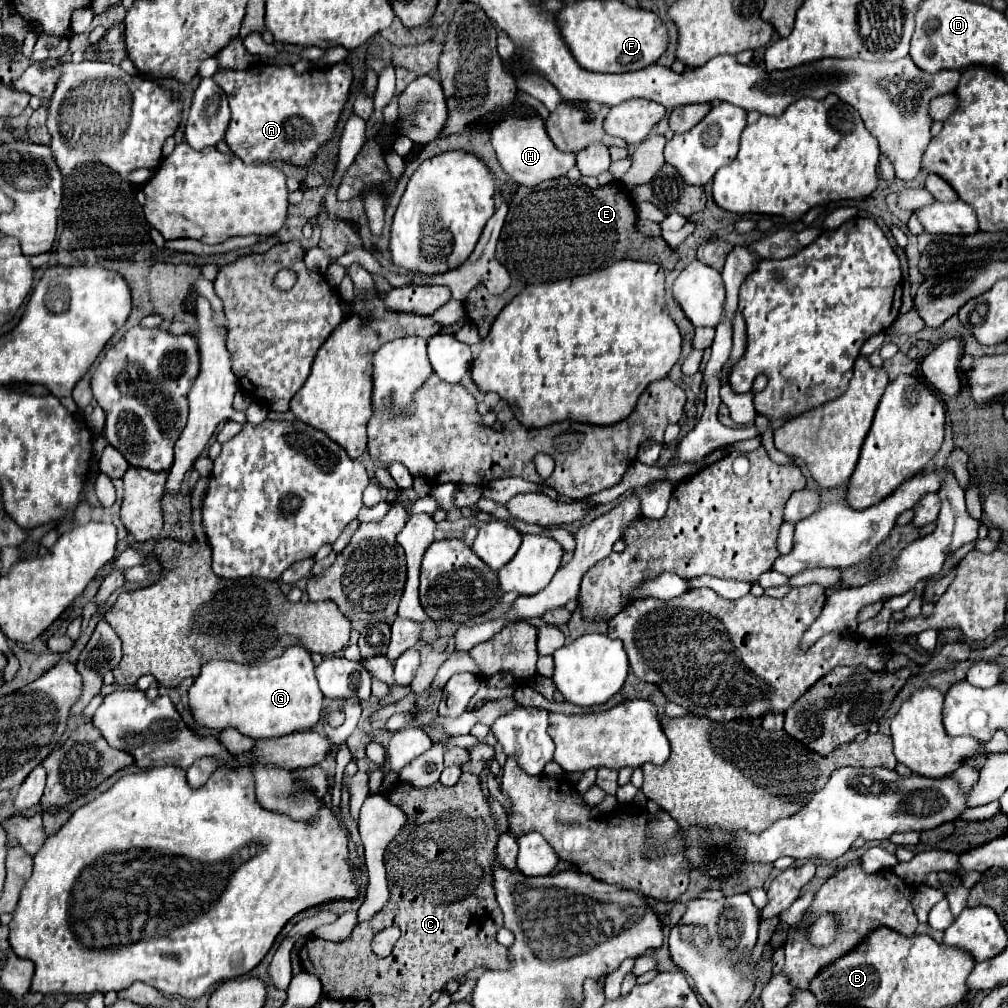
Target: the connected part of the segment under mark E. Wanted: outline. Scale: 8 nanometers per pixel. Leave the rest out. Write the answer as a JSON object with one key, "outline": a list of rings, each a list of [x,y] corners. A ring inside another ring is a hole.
{"outline":[[[560,177],[538,187],[518,187],[496,247],[496,259],[508,269],[512,285],[502,295],[490,295],[482,283],[476,285],[464,301],[466,315],[478,327],[480,339],[484,339],[502,307],[526,285],[586,275],[606,269],[620,259],[658,263],[668,269],[670,253],[674,269],[678,251],[670,251],[662,237],[646,239],[636,231],[636,209],[622,185],[588,189],[584,183],[570,183],[566,177]]]}

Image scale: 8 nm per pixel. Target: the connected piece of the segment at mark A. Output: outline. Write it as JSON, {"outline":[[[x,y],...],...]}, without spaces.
{"outline":[[[336,63],[330,69],[312,69],[296,75],[292,65],[252,66],[242,71],[219,69],[213,79],[227,95],[232,119],[224,141],[244,163],[276,159],[308,165],[330,139],[352,85],[352,69]]]}

